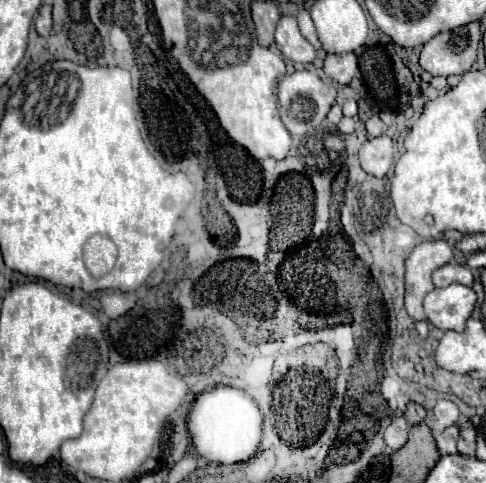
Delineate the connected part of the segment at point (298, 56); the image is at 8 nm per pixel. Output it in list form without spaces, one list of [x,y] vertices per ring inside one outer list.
[[[281,16],[275,32],[275,44],[285,58],[297,64],[311,64],[317,56],[317,50],[301,36],[293,16]]]

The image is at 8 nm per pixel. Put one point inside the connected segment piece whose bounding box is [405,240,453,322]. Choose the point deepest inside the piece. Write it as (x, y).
(427, 257)

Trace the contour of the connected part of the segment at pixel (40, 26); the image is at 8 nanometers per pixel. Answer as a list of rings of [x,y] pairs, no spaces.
[[[43,4],[39,8],[39,14],[35,18],[35,30],[39,36],[49,36],[51,32],[51,6]]]

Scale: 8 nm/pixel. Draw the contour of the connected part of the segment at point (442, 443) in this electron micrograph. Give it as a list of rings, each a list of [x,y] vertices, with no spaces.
[[[449,426],[445,428],[435,440],[437,440],[437,448],[441,454],[455,454],[457,452],[457,438],[459,438],[459,426]]]

